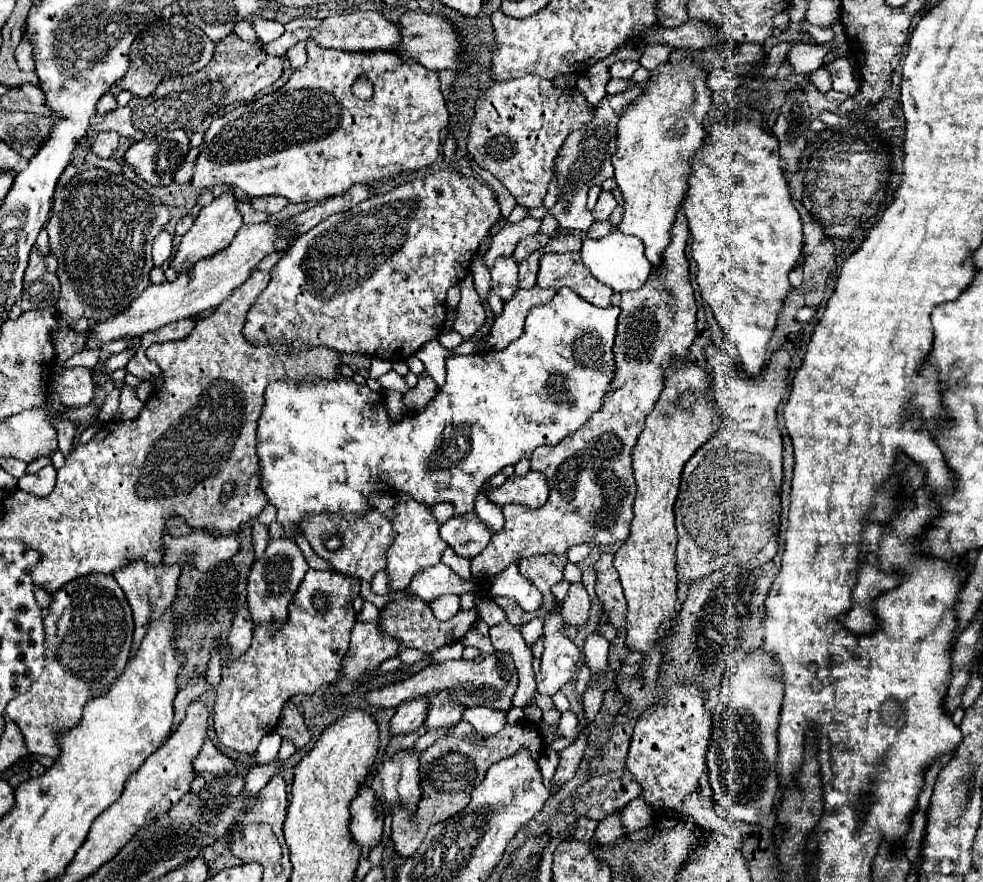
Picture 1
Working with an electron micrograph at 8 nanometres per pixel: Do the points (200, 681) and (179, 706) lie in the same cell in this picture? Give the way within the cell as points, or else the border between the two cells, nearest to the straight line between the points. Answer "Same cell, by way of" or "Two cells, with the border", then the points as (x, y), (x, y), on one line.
Same cell, by way of (194, 693)

